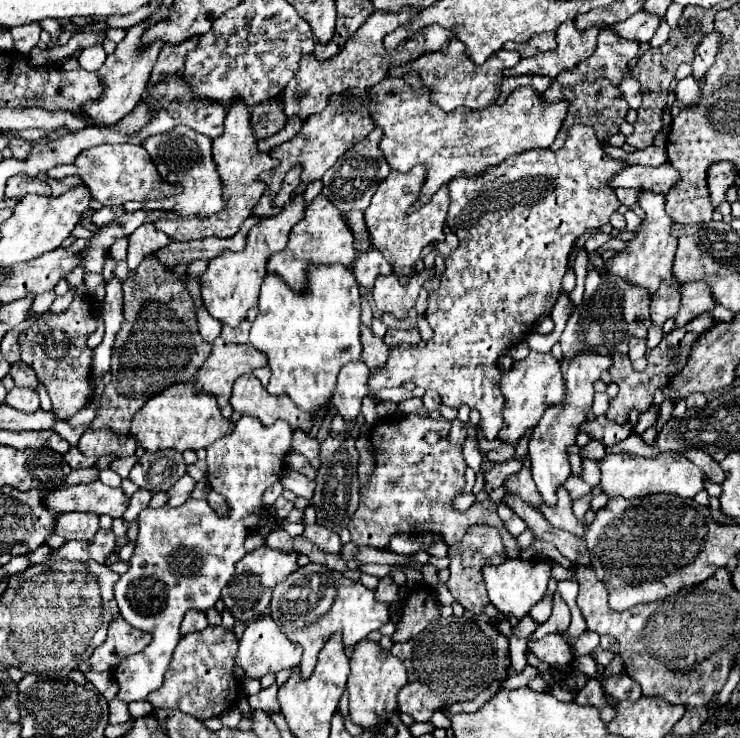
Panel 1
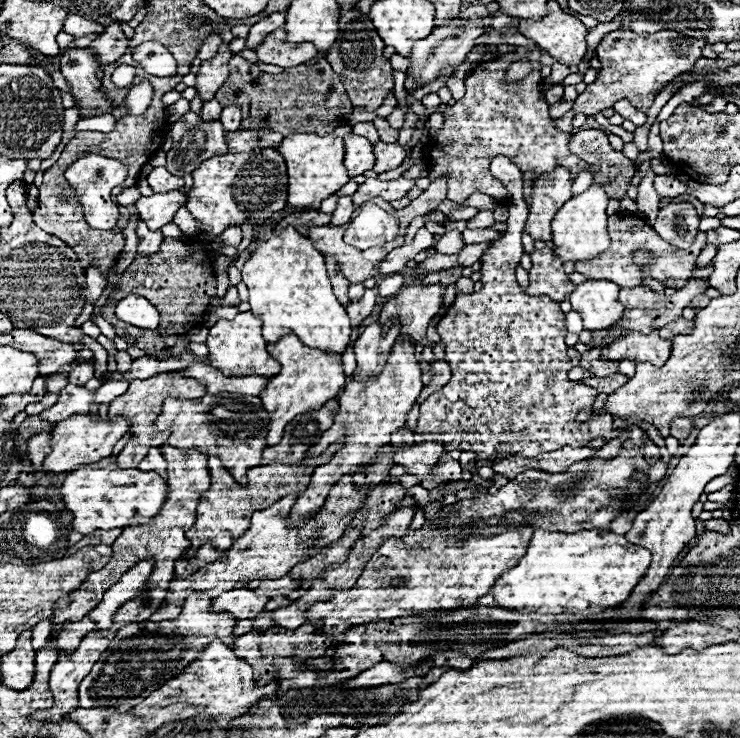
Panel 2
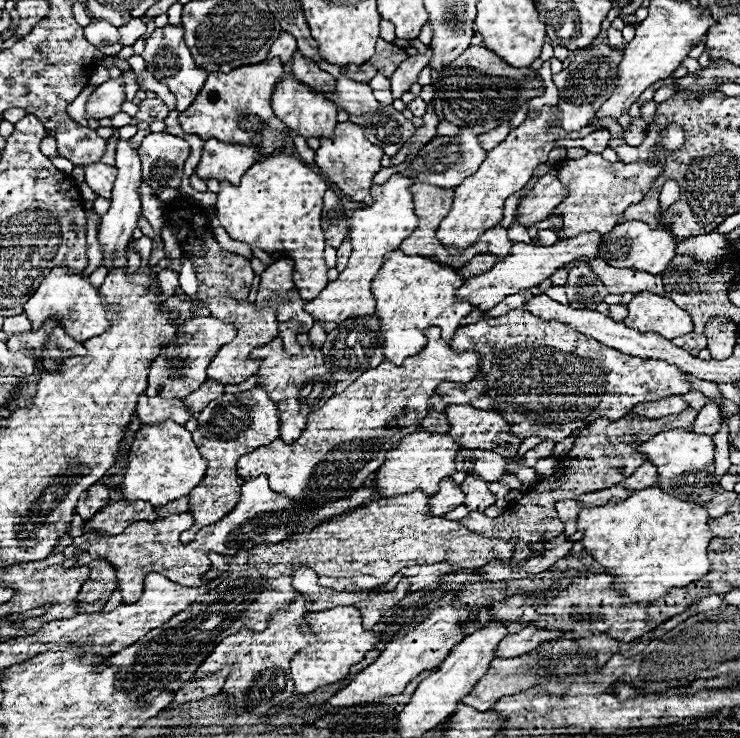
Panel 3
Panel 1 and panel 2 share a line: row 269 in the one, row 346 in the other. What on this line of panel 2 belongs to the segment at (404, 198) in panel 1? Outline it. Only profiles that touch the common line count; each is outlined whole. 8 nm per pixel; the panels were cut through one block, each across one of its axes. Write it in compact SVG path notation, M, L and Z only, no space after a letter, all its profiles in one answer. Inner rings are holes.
M404 334L398 336L398 340L394 342L394 346L390 350L388 362L384 364L384 368L378 376L368 378L368 380L352 380L340 392L340 396L338 396L340 412L334 416L332 428L322 434L318 444L330 446L332 442L336 442L344 436L348 436L348 440L332 456L332 460L328 464L315 467L306 492L302 492L298 496L298 500L292 508L290 518L294 524L296 524L296 520L306 518L308 514L320 510L332 484L336 484L344 474L364 473L364 466L367 465L362 464L370 464L372 458L376 456L378 448L382 444L390 442L390 432L396 432L398 428L404 426L406 414L410 412L412 404L416 402L416 398L420 396L420 390L424 386L422 384L422 368L414 356L414 344L408 338L410 336L404 336Z

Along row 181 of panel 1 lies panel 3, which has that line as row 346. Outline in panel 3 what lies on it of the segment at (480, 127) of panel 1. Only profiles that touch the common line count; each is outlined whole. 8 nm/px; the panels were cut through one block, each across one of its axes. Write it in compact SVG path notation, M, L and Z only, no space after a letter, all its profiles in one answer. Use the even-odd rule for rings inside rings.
M430 338L426 348L422 348L420 354L408 356L404 364L394 366L390 362L382 362L378 368L366 370L354 384L350 384L344 392L332 396L320 410L314 410L308 416L308 426L302 432L302 436L286 444L284 440L276 438L272 444L266 444L264 448L258 448L256 452L250 452L238 460L238 476L246 482L250 478L256 478L258 474L268 474L270 486L276 492L286 494L292 500L304 500L312 504L324 504L326 500L340 500L352 494L370 474L384 464L386 454L400 444L400 438L420 432L420 422L430 412L430 396L436 392L436 388L442 382L468 382L480 374L480 354L474 350L456 352L450 348L448 342L442 338Z

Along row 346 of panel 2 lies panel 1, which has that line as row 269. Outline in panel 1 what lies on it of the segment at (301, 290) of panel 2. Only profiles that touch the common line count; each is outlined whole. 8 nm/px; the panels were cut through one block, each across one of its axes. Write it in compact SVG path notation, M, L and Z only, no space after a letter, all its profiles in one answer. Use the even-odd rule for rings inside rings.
M340 264L314 268L308 276L308 294L294 294L294 290L280 280L276 274L268 274L262 284L258 316L252 322L250 344L266 354L270 366L270 382L266 386L268 392L280 396L286 394L294 400L298 408L308 414L314 414L318 408L326 406L336 392L336 376L344 364L350 360L358 360L362 356L360 342L360 286L356 284L354 274Z

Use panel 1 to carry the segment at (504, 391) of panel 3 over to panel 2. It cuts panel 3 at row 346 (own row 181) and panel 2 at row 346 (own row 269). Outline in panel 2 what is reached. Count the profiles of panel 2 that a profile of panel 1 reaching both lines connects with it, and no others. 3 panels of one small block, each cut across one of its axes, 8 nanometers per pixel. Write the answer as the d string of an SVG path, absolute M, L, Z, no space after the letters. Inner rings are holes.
M494 156L494 160L490 162L490 172L504 184L504 188L508 188L512 198L512 206L508 208L510 218L506 220L508 230L480 258L482 262L480 272L484 284L482 290L470 294L456 294L454 306L448 308L446 316L436 326L440 338L446 344L446 362L450 364L452 380L444 384L438 392L430 394L420 404L420 418L414 432L443 435L446 438L443 439L443 444L452 443L452 451L475 452L478 460L496 458L502 452L532 458L538 456L540 452L550 452L552 448L586 446L590 440L596 438L604 438L604 440L618 438L626 428L614 430L612 416L592 416L588 422L580 422L580 424L574 422L578 410L582 408L592 410L592 402L596 400L598 390L586 386L584 382L568 380L572 362L566 354L568 346L564 344L564 338L568 330L566 330L564 312L560 310L560 304L546 296L541 298L528 296L520 290L516 282L516 266L520 264L520 256L524 252L520 236L528 216L528 206L522 196L522 188L524 188L522 172L506 156Z

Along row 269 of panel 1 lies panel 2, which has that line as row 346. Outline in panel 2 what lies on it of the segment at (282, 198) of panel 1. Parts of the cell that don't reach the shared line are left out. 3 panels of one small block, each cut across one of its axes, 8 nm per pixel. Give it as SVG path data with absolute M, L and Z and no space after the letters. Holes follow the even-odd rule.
M238 312L234 320L218 320L208 334L206 346L210 348L210 364L224 374L260 374L272 378L280 372L280 362L272 360L266 352L266 342L262 338L262 320L252 312Z

